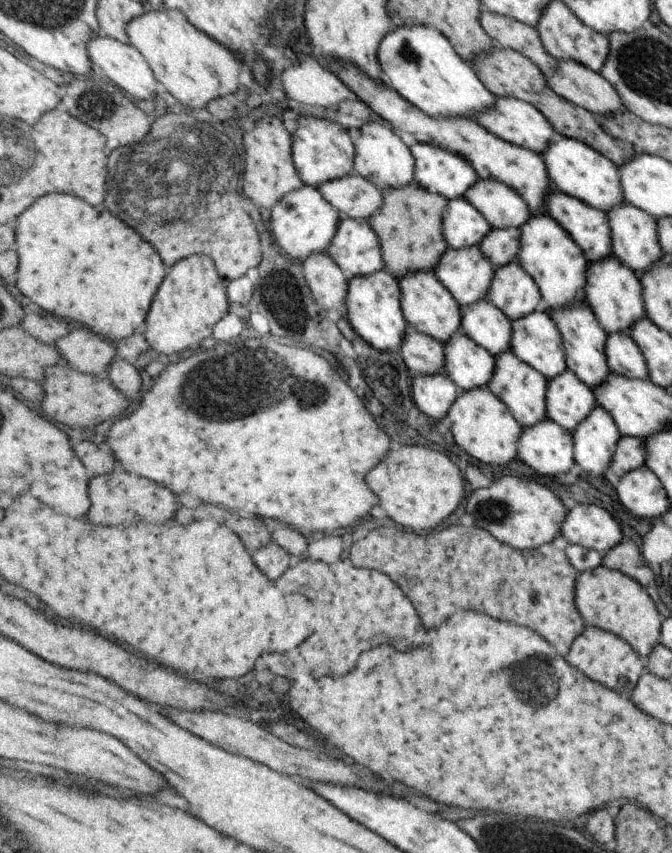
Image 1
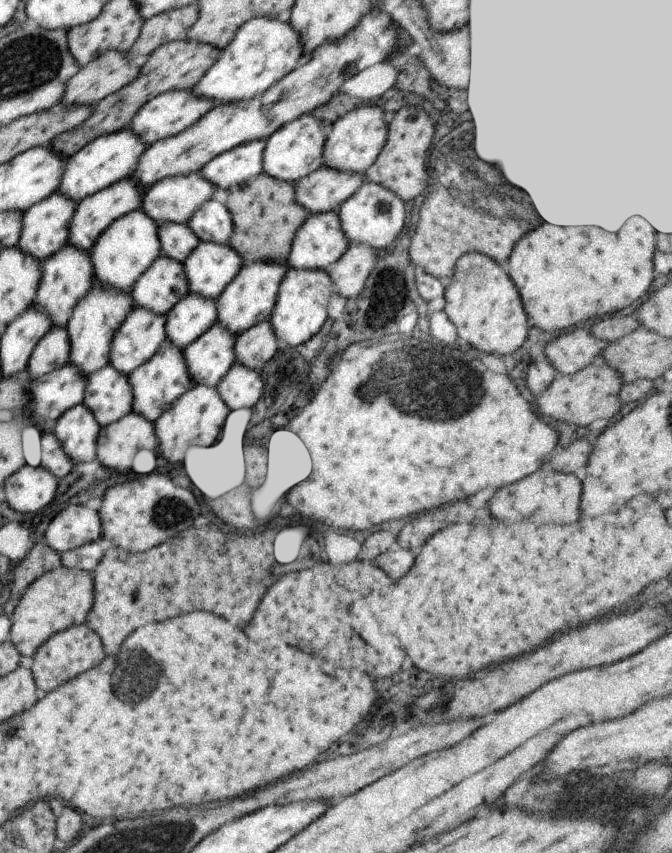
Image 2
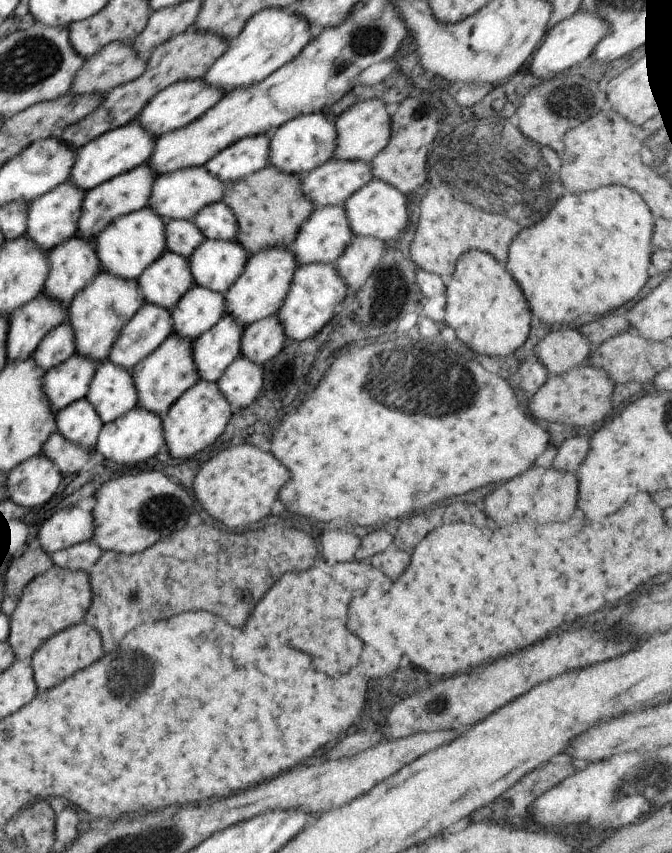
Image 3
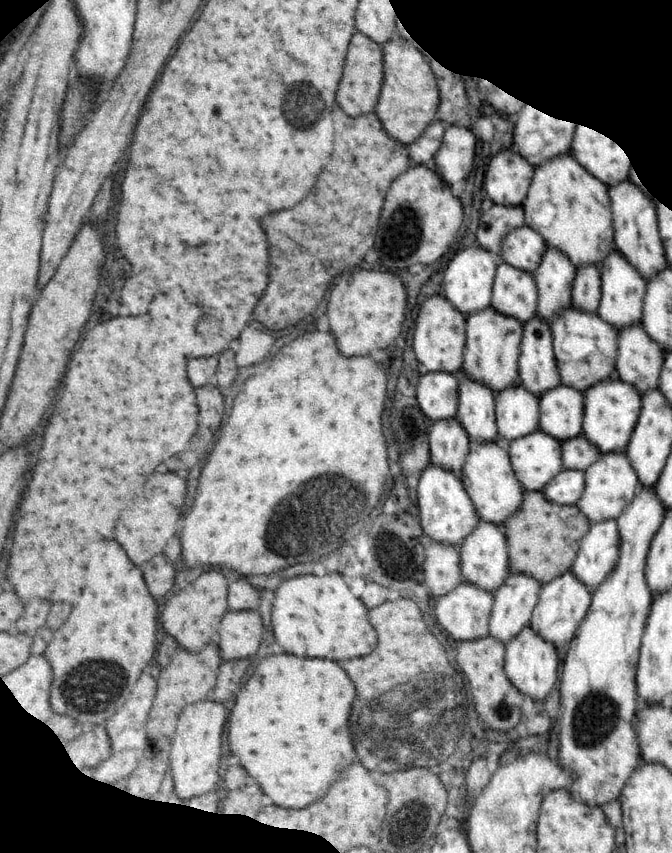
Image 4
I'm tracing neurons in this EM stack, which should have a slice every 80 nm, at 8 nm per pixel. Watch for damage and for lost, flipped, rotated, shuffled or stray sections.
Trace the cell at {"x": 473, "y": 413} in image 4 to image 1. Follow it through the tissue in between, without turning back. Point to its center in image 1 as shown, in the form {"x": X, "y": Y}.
{"x": 468, "y": 367}

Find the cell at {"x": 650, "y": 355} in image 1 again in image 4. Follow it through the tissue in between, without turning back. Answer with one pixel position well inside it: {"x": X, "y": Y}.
{"x": 622, "y": 287}

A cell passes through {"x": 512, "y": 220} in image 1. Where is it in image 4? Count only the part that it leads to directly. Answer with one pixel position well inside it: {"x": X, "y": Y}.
{"x": 610, "y": 483}

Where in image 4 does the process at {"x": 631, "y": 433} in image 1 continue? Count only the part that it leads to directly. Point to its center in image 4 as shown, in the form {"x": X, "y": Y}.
{"x": 553, "y": 273}

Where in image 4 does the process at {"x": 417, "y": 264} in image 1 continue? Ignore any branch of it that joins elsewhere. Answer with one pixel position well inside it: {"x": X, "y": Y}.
{"x": 541, "y": 537}

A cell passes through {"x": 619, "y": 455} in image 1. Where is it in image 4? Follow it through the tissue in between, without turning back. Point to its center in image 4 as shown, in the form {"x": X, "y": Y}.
{"x": 494, "y": 223}

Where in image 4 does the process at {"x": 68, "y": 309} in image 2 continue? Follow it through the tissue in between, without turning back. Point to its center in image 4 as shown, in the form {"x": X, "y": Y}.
{"x": 637, "y": 360}

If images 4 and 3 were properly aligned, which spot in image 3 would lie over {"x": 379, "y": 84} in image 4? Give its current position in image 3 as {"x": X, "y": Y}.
{"x": 60, "y": 633}

